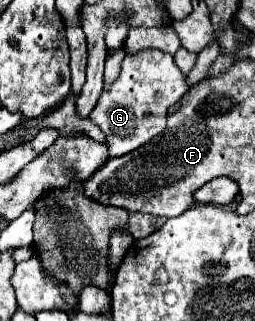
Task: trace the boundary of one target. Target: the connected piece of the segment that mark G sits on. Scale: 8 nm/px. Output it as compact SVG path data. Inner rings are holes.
M144 50L138 52L134 56L128 56L122 60L122 72L118 76L118 80L102 92L96 108L90 114L90 120L106 134L106 146L108 146L108 160L110 158L118 158L122 154L132 152L134 148L142 146L144 142L148 142L150 138L154 138L156 134L160 134L166 128L166 114L168 108L172 104L176 104L186 92L190 92L192 84L188 84L188 74L184 74L176 62L174 56L162 52L162 50Z

